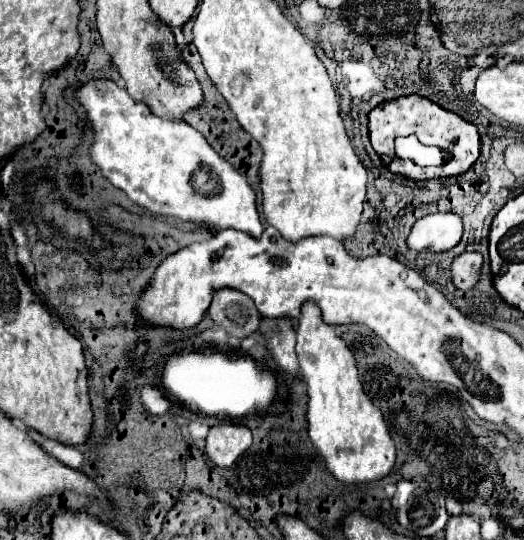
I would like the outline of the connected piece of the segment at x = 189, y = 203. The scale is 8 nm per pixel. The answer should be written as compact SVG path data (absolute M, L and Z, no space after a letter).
M91 80L77 92L77 100L87 112L89 128L95 136L91 146L91 160L101 168L103 176L117 188L121 188L129 200L137 206L147 208L153 214L175 216L189 222L215 226L219 230L233 228L253 238L261 238L263 224L257 212L255 192L249 186L245 174L223 160L205 140L201 132L191 128L187 122L163 120L155 116L145 102L135 102L125 88L119 88L111 80Z

